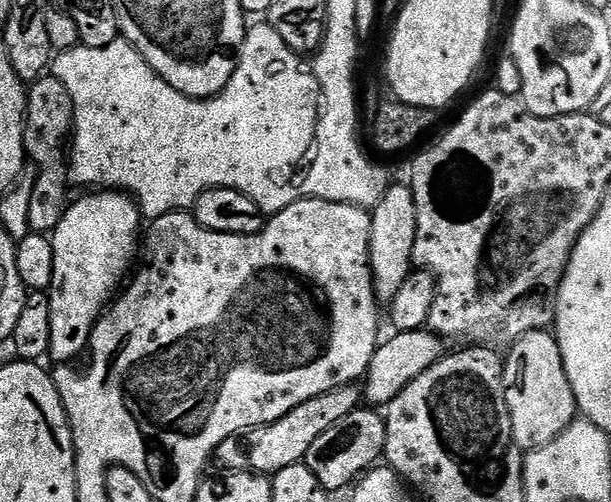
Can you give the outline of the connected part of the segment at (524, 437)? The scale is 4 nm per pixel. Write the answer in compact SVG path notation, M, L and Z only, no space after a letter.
M550 332L528 333L510 349L503 366L503 390L513 423L515 446L524 451L541 449L553 443L577 419L573 387L569 387L565 375L559 342Z

